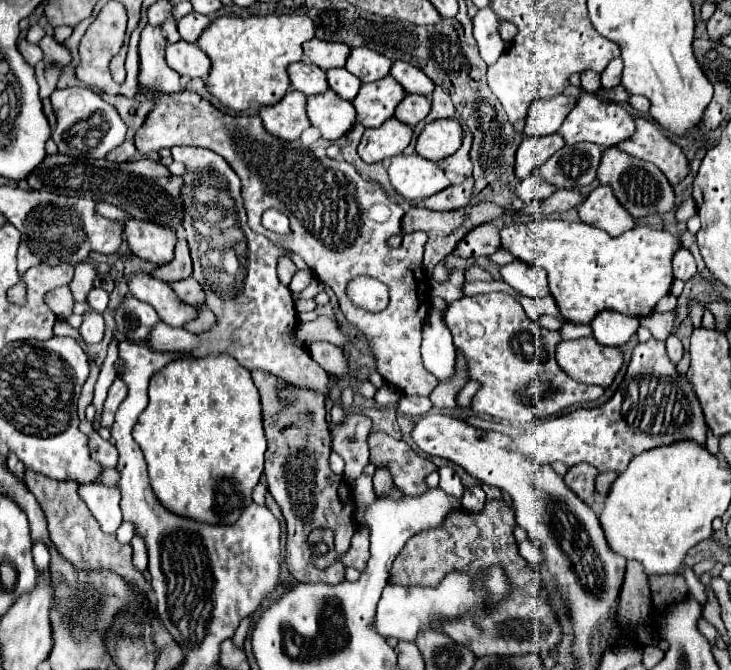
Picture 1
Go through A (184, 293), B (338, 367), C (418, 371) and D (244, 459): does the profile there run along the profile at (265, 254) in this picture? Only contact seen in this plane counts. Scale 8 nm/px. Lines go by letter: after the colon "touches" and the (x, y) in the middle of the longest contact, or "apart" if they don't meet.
A: touches (201, 286)
B: touches (315, 360)
C: touches (240, 191)
D: touches (222, 354)

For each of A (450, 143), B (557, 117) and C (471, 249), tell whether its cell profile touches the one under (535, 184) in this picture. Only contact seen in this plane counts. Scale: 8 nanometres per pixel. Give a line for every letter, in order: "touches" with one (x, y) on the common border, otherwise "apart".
A: apart
B: apart
C: apart

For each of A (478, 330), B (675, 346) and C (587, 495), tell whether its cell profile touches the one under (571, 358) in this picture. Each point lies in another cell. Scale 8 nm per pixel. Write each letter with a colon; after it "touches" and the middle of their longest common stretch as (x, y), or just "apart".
A: touches (567, 373)
B: apart
C: apart

